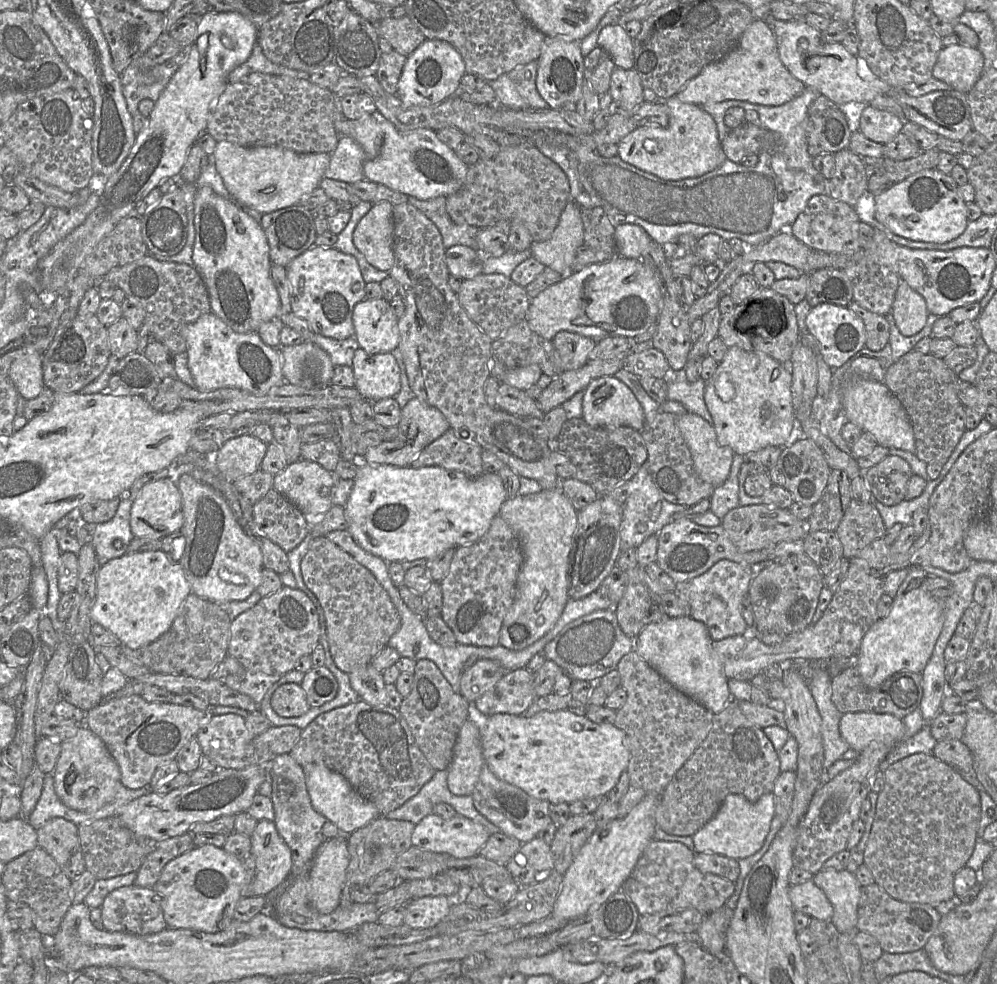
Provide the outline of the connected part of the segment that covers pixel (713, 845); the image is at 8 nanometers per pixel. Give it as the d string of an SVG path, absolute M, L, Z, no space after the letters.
M772 792L763 794L755 802L748 801L743 795L729 794L715 816L692 836L694 852L719 854L735 860L747 858L763 846L774 816Z

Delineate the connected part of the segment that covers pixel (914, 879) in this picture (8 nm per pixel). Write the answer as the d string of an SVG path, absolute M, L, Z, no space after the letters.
M916 753L909 755L891 764L884 771L884 785L882 790L878 793L874 821L869 839L864 849L863 864L865 864L871 871L875 883L877 883L892 898L902 902L923 903L936 907L941 902L947 901L955 895L953 886L954 876L961 868L966 867L966 863L973 853L977 841L977 831L980 819L981 801L979 791L964 780L958 771L940 761L932 754Z

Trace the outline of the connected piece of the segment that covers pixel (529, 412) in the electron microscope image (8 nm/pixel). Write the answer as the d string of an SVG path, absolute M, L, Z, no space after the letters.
M500 382L496 396L496 407L522 419L531 417L542 419L544 416L535 399L529 397L525 391L503 382Z

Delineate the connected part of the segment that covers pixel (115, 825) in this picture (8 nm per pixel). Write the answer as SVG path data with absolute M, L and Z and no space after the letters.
M117 816L97 819L90 824L77 826L86 869L97 880L137 872L156 843L156 840L131 831Z

